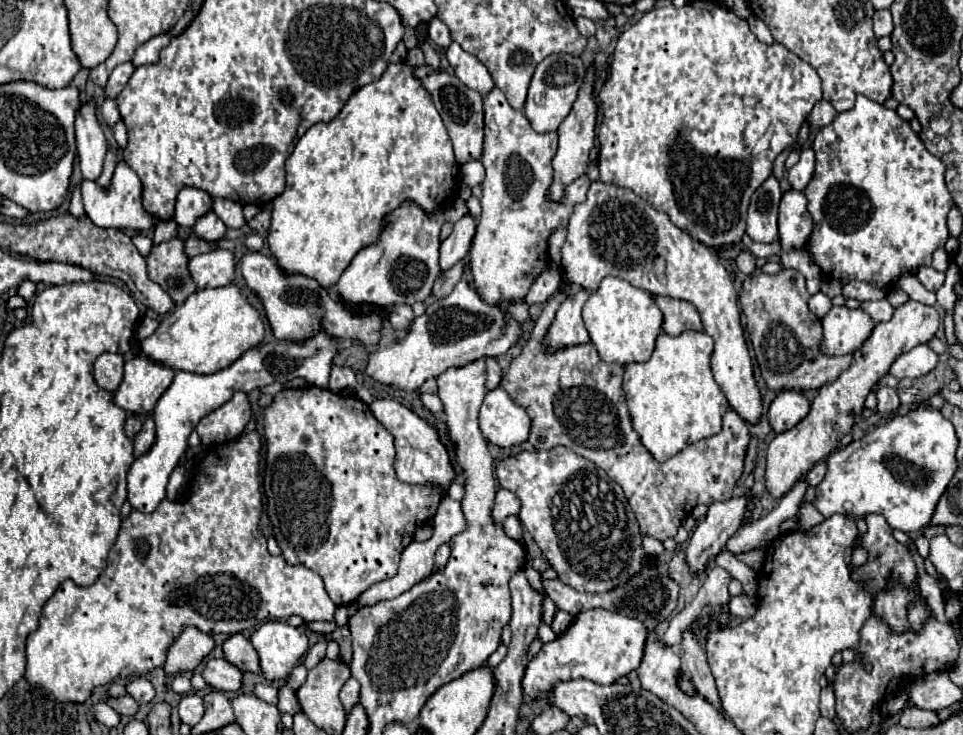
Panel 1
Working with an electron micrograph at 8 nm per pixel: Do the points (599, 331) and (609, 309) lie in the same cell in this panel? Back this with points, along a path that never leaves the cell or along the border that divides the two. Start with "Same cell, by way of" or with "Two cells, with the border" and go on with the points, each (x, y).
Same cell, by way of (602, 320)

